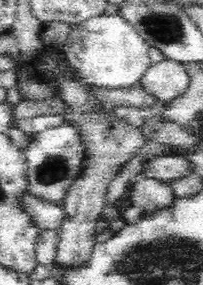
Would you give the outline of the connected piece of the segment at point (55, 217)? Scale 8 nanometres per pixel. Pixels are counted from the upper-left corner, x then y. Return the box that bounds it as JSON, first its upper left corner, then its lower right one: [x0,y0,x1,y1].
[18,193,64,230]

